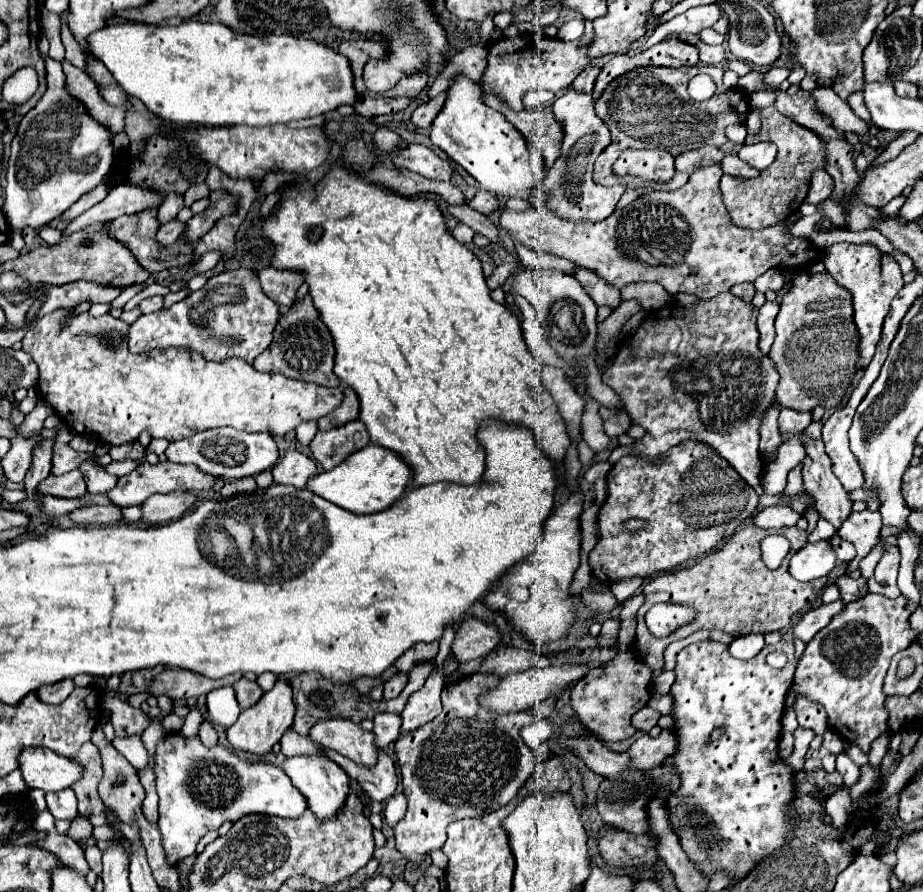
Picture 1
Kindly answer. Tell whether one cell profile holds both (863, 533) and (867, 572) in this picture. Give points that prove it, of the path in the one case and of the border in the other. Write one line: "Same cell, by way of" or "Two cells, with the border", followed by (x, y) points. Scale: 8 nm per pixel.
Two cells, with the border (858, 571), (860, 561), (864, 557), (868, 556), (868, 554), (870, 554), (870, 552), (872, 552), (872, 550), (874, 550), (883, 541)

